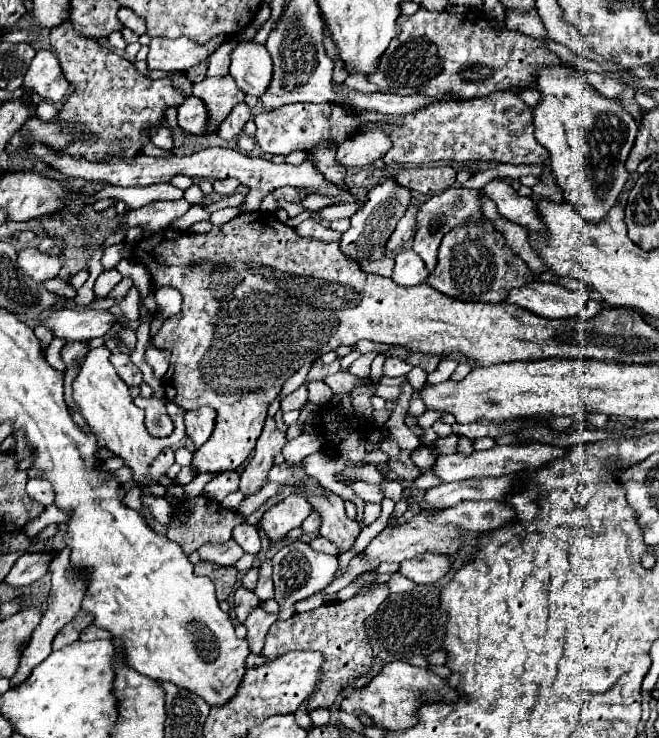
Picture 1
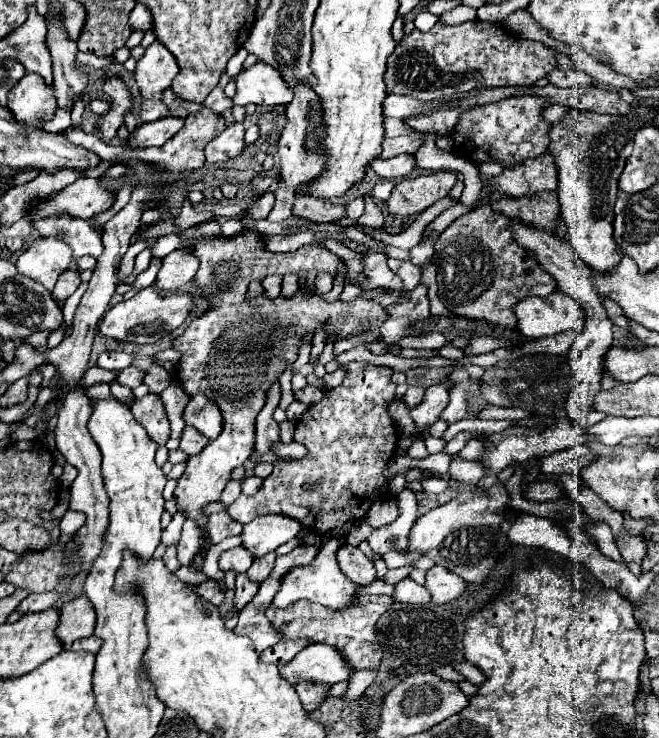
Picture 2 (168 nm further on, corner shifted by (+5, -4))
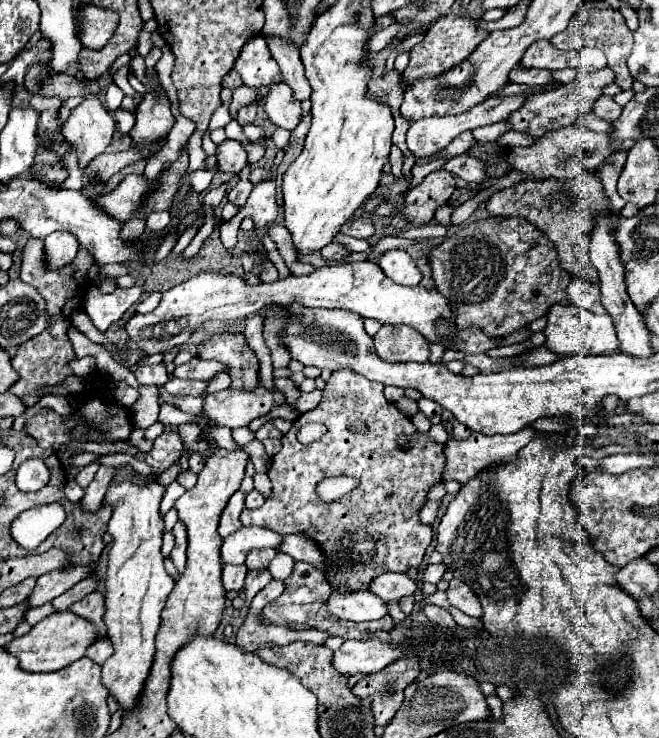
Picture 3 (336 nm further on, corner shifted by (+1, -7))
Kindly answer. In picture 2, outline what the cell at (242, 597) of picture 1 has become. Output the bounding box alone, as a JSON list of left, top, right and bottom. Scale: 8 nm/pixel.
[234,575,258,611]

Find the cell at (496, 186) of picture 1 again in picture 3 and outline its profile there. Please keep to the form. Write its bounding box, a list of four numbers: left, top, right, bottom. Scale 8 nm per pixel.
[568,278,604,314]

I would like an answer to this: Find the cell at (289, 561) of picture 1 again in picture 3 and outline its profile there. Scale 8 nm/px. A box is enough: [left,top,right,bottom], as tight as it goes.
[324,588,388,622]

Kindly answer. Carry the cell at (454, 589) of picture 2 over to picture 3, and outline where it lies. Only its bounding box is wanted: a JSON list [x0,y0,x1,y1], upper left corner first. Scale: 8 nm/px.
[446,580,482,618]

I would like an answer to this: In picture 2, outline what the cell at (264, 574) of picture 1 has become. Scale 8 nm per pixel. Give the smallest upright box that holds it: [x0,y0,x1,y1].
[246,553,276,583]

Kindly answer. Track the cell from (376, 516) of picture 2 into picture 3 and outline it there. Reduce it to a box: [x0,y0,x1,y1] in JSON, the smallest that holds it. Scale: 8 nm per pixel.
[420,502,438,524]

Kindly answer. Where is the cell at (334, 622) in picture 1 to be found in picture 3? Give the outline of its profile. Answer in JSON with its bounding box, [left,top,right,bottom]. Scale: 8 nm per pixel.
[262,562,394,640]

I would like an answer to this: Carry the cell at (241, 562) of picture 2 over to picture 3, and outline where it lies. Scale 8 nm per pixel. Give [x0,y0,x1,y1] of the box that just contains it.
[222,564,248,590]

